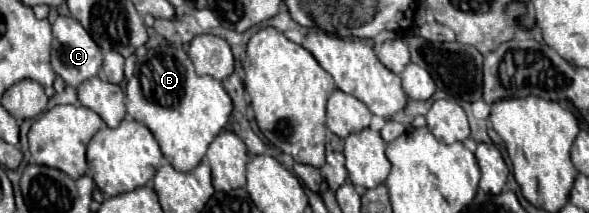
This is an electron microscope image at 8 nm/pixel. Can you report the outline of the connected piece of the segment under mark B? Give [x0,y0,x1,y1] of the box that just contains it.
[126,44,232,172]

